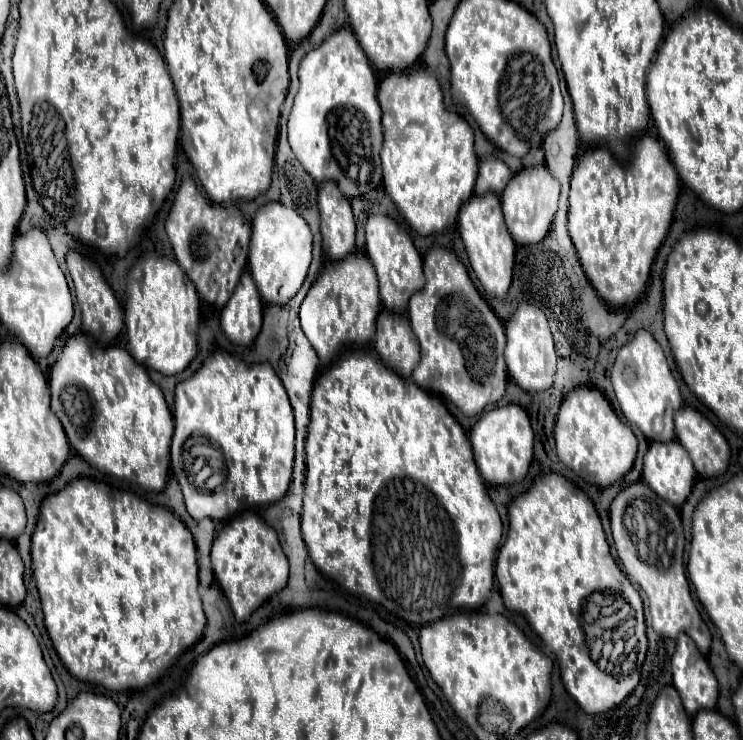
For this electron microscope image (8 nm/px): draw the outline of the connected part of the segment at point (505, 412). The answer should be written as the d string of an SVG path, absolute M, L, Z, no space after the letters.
M511 403L487 411L469 433L475 463L483 480L492 486L517 483L527 475L527 469L533 459L533 429L523 407Z

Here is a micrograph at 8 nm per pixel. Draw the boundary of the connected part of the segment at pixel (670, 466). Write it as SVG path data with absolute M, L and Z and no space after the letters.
M653 441L645 453L643 481L673 507L681 507L695 483L695 467L681 443Z

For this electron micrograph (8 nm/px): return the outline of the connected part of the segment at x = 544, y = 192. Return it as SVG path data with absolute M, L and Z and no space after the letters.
M543 163L515 173L515 177L501 193L505 223L515 243L521 243L521 245L539 243L551 227L551 221L557 213L557 201L559 201L559 183Z

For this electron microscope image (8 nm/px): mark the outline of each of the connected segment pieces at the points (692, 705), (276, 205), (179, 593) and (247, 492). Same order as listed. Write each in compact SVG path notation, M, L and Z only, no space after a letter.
M685 633L677 637L677 649L671 659L673 685L677 687L685 711L695 715L699 709L713 709L717 703L717 679L699 653L693 639Z
M279 201L265 203L257 209L253 221L253 237L249 247L249 271L253 281L269 305L285 305L303 285L311 265L311 231L305 219Z
M79 477L73 479L65 489L49 495L41 503L41 513L39 521L33 531L33 541L31 541L31 559L33 559L33 575L35 583L39 589L41 597L41 607L45 615L45 627L47 633L53 641L53 647L63 661L63 665L69 669L69 673L81 681L97 683L107 687L109 691L129 691L129 689L143 689L157 679L161 679L167 669L187 651L191 645L195 645L203 633L205 627L205 613L201 607L201 597L199 597L199 577L197 577L197 547L193 541L193 535L189 529L183 525L183 521L169 509L153 505L143 501L141 497L113 489L109 485L103 485L99 481L93 481L89 477Z
M217 351L213 355L209 355L203 363L203 367L199 371L195 371L189 379L181 381L175 387L175 433L173 433L173 443L171 443L171 469L173 475L177 477L183 497L185 497L185 505L187 511L193 519L225 519L231 513L237 511L241 501L249 501L249 503L275 503L281 499L281 495L285 495L285 491L289 489L291 483L291 473L293 473L293 459L295 459L295 425L293 425L293 409L289 403L289 397L285 395L285 387L281 383L281 379L277 377L277 373L273 371L273 367L269 367L269 363L259 363L259 367L249 365L233 355L229 355L227 351Z

